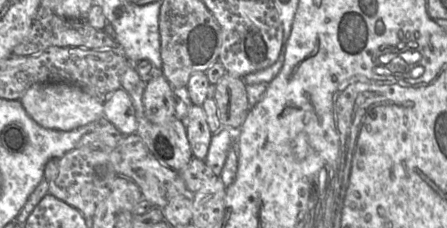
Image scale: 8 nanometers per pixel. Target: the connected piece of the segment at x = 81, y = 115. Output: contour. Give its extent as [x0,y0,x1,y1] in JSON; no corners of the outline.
[20,83,104,131]

